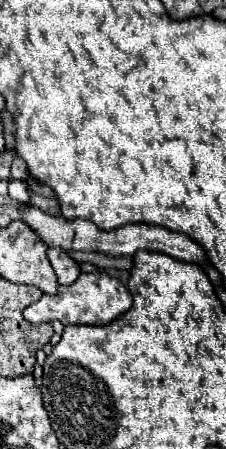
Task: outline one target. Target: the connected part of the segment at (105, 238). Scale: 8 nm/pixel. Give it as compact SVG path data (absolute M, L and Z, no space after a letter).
M20 204L18 208L20 218L32 226L34 232L38 232L38 236L52 248L62 248L62 250L80 250L80 252L98 252L104 256L132 256L136 250L150 250L150 252L164 252L168 256L174 256L176 260L184 260L184 262L196 262L196 264L206 264L208 256L204 254L204 250L188 236L180 234L180 232L172 232L164 226L152 226L152 224L128 224L116 230L100 230L96 228L96 224L92 224L90 220L68 220L62 214L52 216L48 212L42 212L38 206L34 204Z

